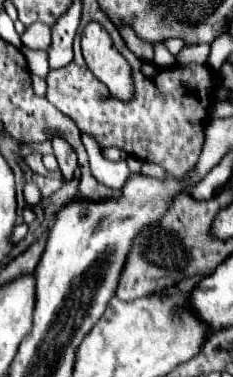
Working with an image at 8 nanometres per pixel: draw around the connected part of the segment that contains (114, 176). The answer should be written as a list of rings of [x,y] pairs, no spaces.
[[[81,135],[81,141],[87,149],[89,155],[89,167],[93,177],[103,183],[109,189],[119,189],[123,185],[123,181],[127,181],[131,177],[131,171],[127,169],[125,161],[107,161],[101,157],[101,147],[89,137],[89,135]]]

